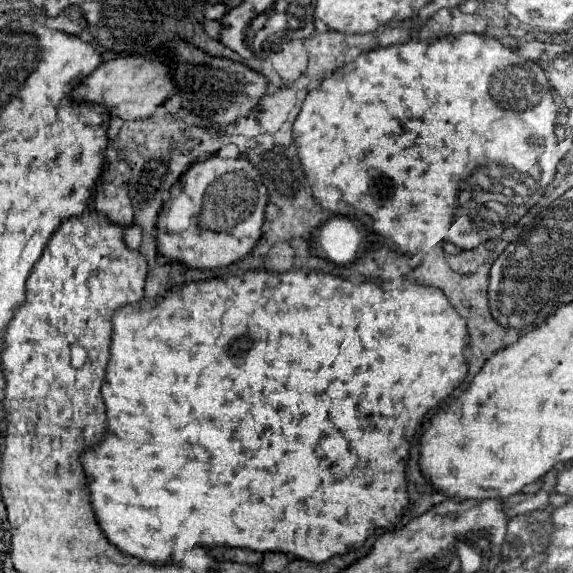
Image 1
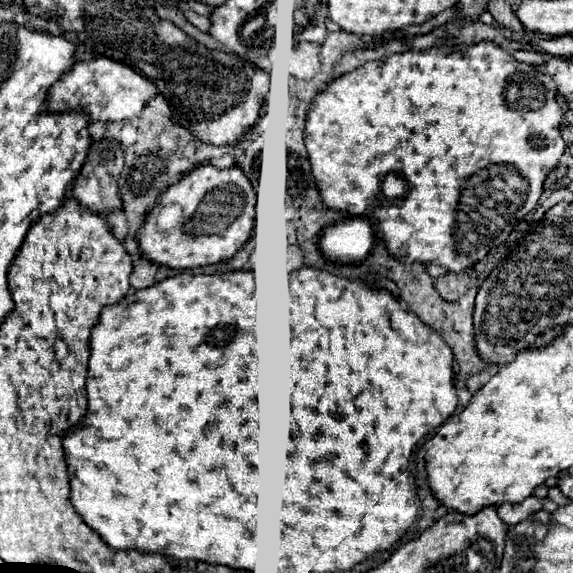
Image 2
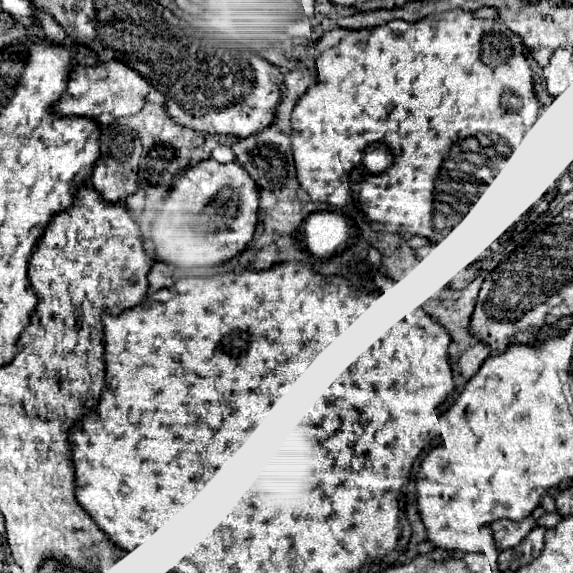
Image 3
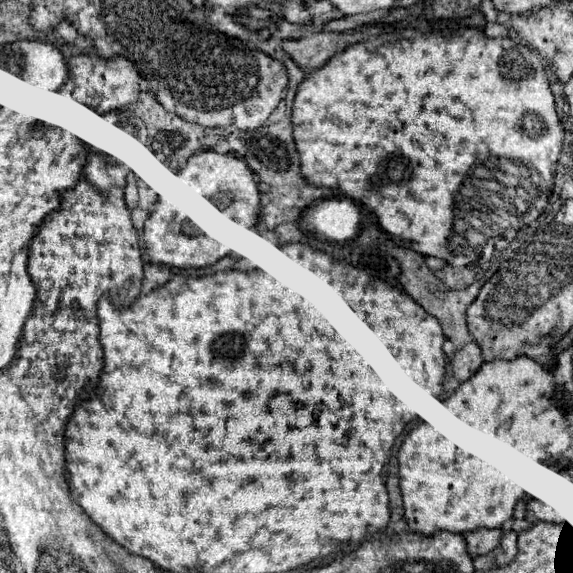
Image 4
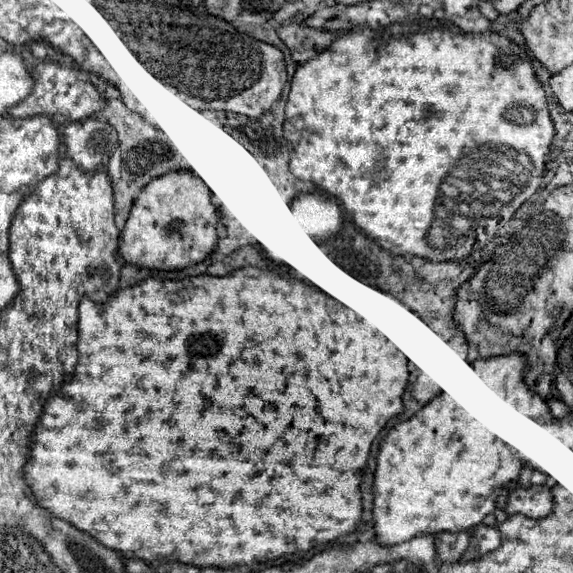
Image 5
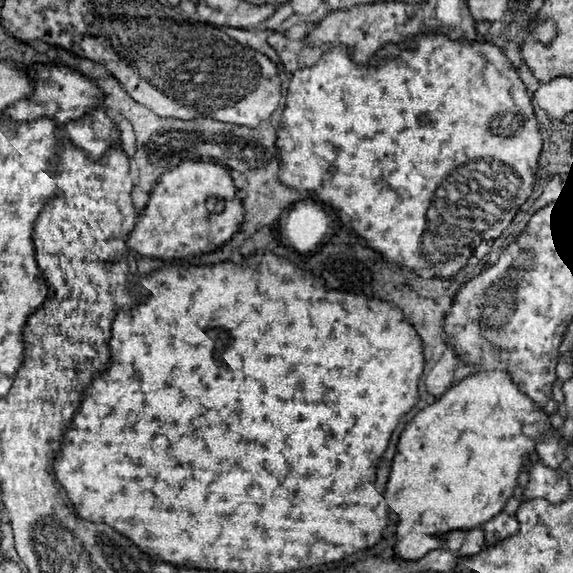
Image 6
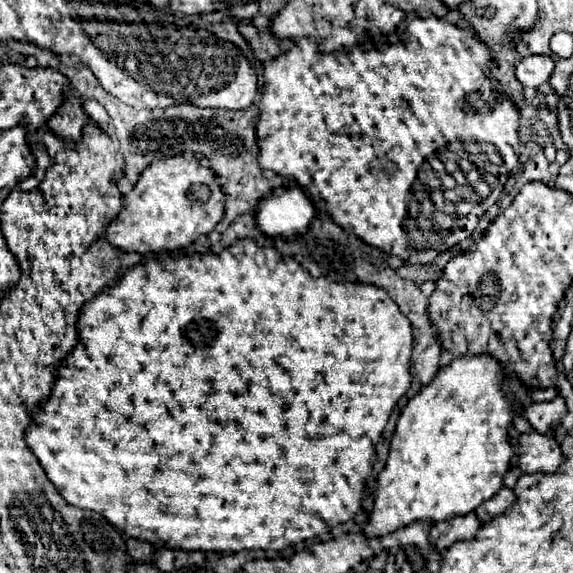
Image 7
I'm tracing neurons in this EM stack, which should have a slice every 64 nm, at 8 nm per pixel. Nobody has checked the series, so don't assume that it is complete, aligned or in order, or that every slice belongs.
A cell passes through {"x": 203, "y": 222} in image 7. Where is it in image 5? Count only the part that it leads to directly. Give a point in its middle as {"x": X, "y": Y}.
{"x": 174, "y": 225}

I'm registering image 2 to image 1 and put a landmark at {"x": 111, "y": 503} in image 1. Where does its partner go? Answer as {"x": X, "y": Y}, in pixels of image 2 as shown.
{"x": 98, "y": 492}

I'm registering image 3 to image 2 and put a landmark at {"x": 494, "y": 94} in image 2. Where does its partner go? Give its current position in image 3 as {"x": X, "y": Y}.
{"x": 472, "y": 54}

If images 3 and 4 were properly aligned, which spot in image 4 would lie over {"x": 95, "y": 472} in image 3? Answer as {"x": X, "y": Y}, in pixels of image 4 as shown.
{"x": 97, "y": 475}

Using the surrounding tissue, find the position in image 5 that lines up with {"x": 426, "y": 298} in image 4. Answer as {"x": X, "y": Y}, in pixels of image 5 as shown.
{"x": 414, "y": 293}

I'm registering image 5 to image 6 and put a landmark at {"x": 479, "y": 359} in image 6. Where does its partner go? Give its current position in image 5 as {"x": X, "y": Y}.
{"x": 481, "y": 350}

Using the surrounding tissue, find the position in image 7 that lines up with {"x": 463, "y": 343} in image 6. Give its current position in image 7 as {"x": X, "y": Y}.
{"x": 454, "y": 321}

